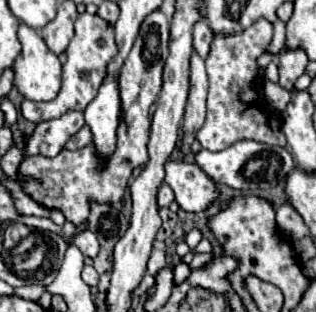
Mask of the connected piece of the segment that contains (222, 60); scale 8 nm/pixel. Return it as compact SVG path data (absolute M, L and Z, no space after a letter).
M259 19L243 33L229 37L213 37L213 47L209 53L207 75L209 75L209 95L207 95L207 121L197 133L197 141L203 149L223 151L237 141L253 139L259 143L275 143L285 147L285 135L281 133L279 117L263 111L263 101L259 91L255 89L257 67L255 61L265 47L271 43L273 27L269 21Z

